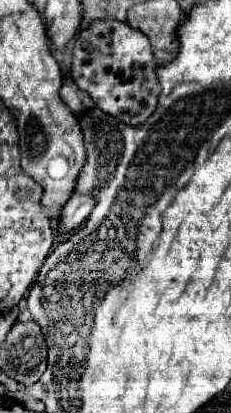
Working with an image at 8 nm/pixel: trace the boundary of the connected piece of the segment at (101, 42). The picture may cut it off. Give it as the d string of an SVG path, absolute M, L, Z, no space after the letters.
M95 19L87 29L79 31L71 59L71 77L105 113L127 125L141 125L157 105L159 83L155 67L151 43L139 29L117 19Z

